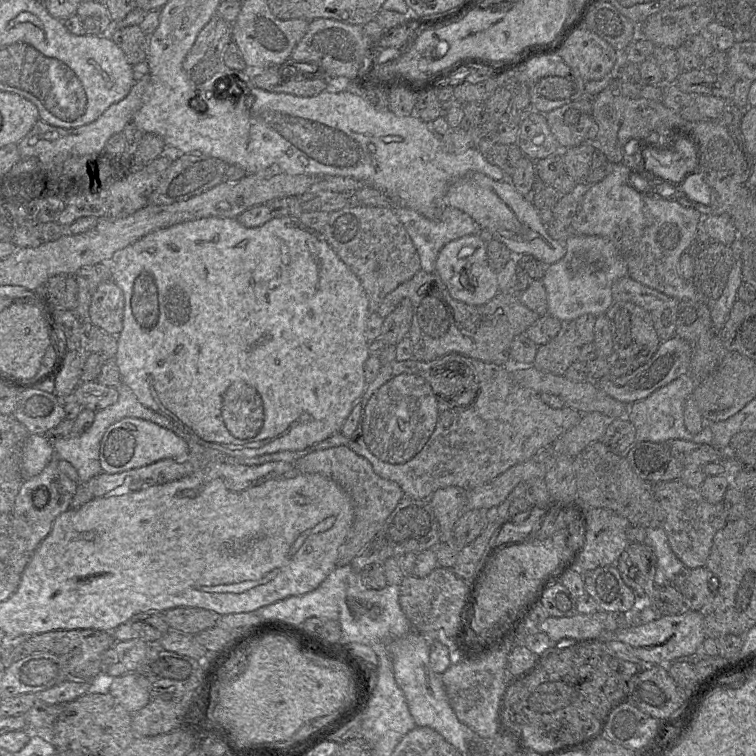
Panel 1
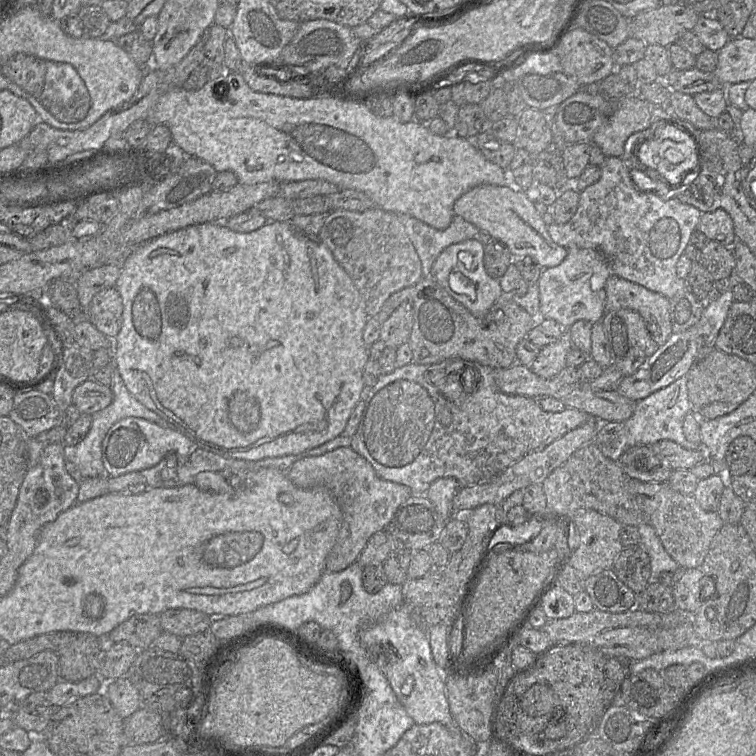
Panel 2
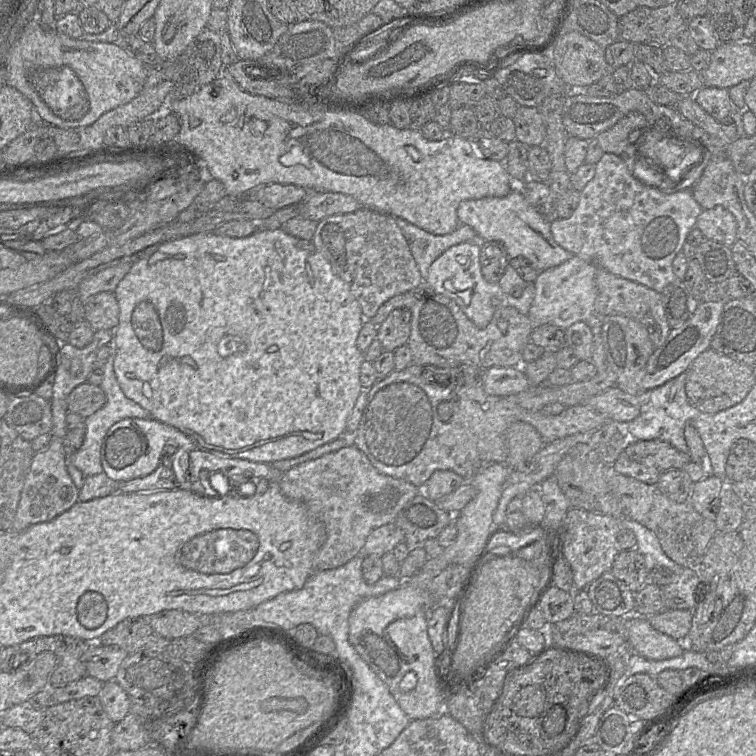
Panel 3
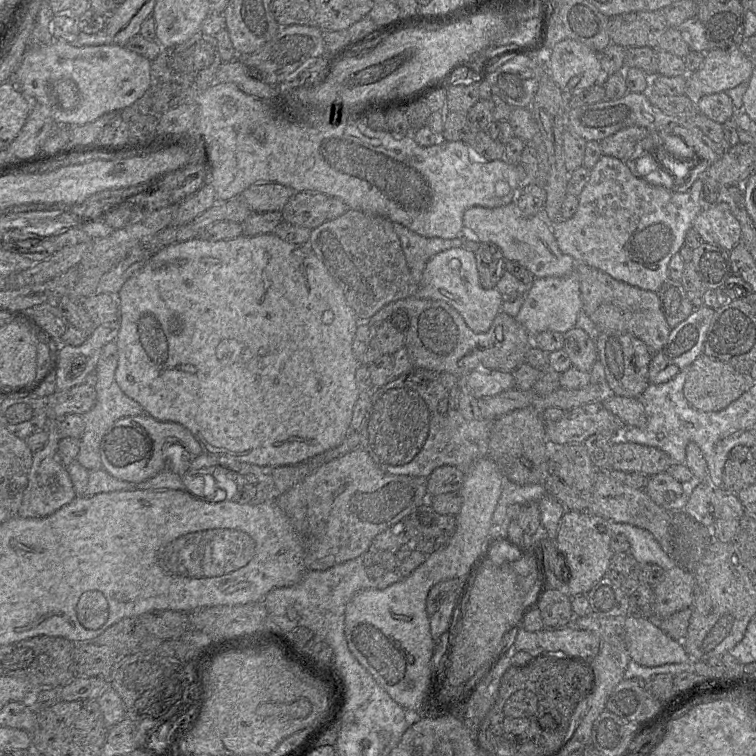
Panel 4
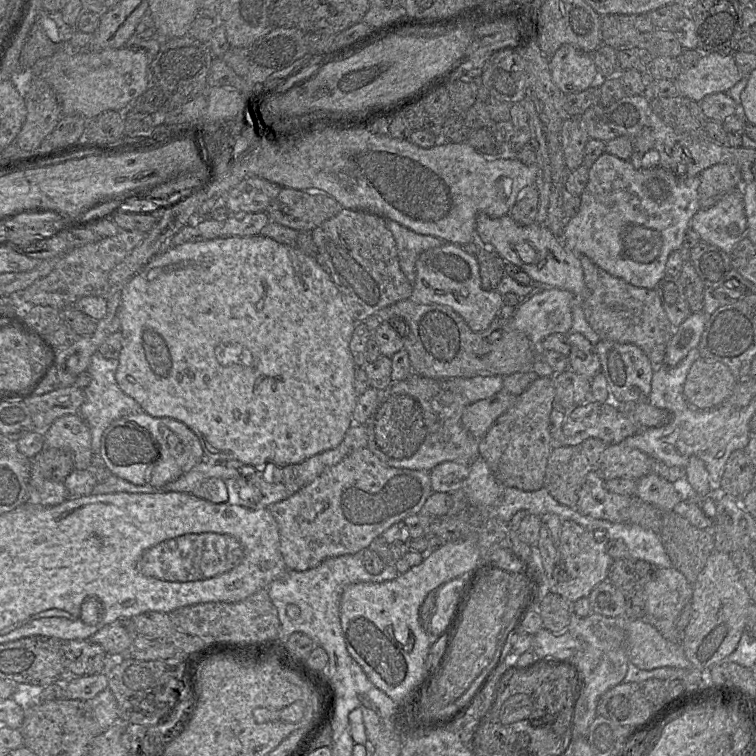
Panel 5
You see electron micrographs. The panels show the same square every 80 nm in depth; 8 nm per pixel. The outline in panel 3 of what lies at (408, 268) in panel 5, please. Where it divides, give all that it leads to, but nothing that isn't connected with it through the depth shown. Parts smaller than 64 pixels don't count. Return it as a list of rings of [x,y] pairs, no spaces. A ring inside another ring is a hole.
[[[394,218],[397,225],[401,229],[407,243],[411,254],[414,260],[417,263],[419,272],[423,281],[425,281],[428,277],[428,272],[431,264],[440,256],[442,255],[447,249],[452,246],[465,243],[465,242],[472,242],[475,239],[476,232],[468,225],[460,224],[457,229],[446,235],[434,235],[431,234],[410,222],[402,219],[402,218]]]

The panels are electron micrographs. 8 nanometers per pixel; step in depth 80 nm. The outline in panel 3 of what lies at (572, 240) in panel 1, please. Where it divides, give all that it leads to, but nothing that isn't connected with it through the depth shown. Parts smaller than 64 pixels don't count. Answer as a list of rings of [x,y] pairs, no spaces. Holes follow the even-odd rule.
[[[577,256],[563,264],[539,272],[534,281],[535,296],[527,313],[534,326],[553,324],[566,330],[576,322],[586,320],[593,314],[597,297],[595,274],[597,266]]]

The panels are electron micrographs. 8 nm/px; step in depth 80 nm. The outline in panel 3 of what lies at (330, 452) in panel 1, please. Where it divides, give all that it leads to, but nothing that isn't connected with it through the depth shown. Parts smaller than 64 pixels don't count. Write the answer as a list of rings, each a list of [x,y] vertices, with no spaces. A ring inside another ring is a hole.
[[[355,445],[292,467],[283,473],[279,485],[285,497],[302,503],[325,526],[326,538],[313,558],[313,571],[334,569],[346,564],[361,551],[368,535],[373,530],[394,523],[400,510],[422,492],[422,488],[408,481],[379,472]]]

